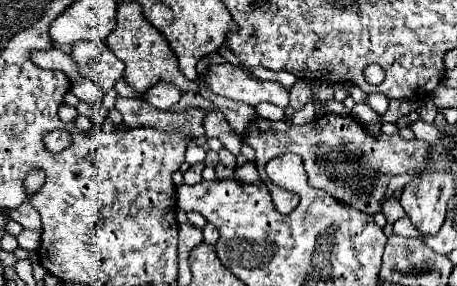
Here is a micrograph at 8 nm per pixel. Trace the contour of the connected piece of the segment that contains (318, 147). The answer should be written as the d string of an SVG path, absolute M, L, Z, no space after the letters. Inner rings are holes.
M321 115L305 125L295 125L291 119L269 121L257 117L243 133L243 141L255 149L255 165L259 169L261 181L267 185L273 203L281 213L291 213L297 207L297 193L275 187L269 181L265 165L277 155L301 155L311 187L323 189L333 199L347 203L363 213L375 215L397 189L403 189L411 179L415 179L415 173L423 169L423 159L429 151L429 143L419 139L405 141L399 135L385 135L383 131L379 135L371 135L353 115ZM391 179L395 179L395 187L391 185Z

